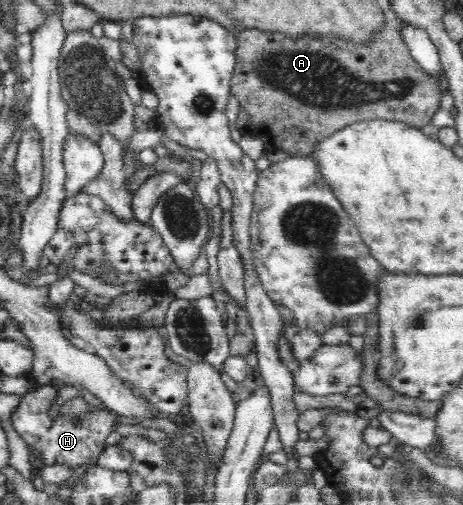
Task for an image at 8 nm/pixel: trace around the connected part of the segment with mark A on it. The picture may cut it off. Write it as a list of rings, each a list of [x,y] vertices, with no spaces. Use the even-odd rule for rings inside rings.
[[[388,17],[386,24],[378,34],[374,34],[374,40],[366,46],[365,44],[354,44],[353,42],[342,42],[342,40],[336,40],[332,36],[328,38],[322,38],[322,40],[312,40],[312,38],[290,38],[282,32],[262,32],[262,30],[248,30],[244,29],[239,32],[237,41],[239,47],[236,49],[237,64],[234,69],[234,74],[231,80],[231,96],[238,100],[241,109],[246,112],[250,125],[247,128],[247,132],[252,136],[263,139],[269,149],[282,150],[292,157],[306,157],[307,155],[313,155],[314,149],[320,141],[324,141],[325,138],[337,133],[338,130],[344,129],[345,126],[353,125],[360,121],[371,121],[374,119],[384,119],[387,121],[400,121],[409,124],[417,129],[424,128],[427,124],[430,124],[432,116],[438,110],[440,106],[440,87],[438,87],[438,81],[436,75],[426,74],[425,70],[413,59],[410,54],[409,47],[406,46],[401,39],[401,30],[409,26],[408,22],[402,19]]]

